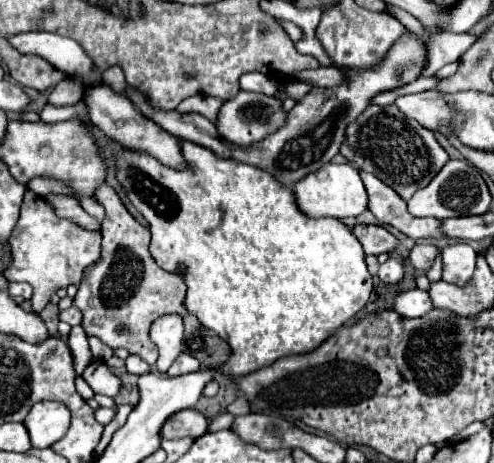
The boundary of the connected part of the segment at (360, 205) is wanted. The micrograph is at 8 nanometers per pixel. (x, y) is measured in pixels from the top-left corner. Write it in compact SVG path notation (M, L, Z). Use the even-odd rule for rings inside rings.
M349 163L323 165L319 171L297 181L293 187L293 195L299 211L303 211L303 215L313 219L315 217L337 217L337 219L357 217L367 209L367 191L363 187L359 171Z

